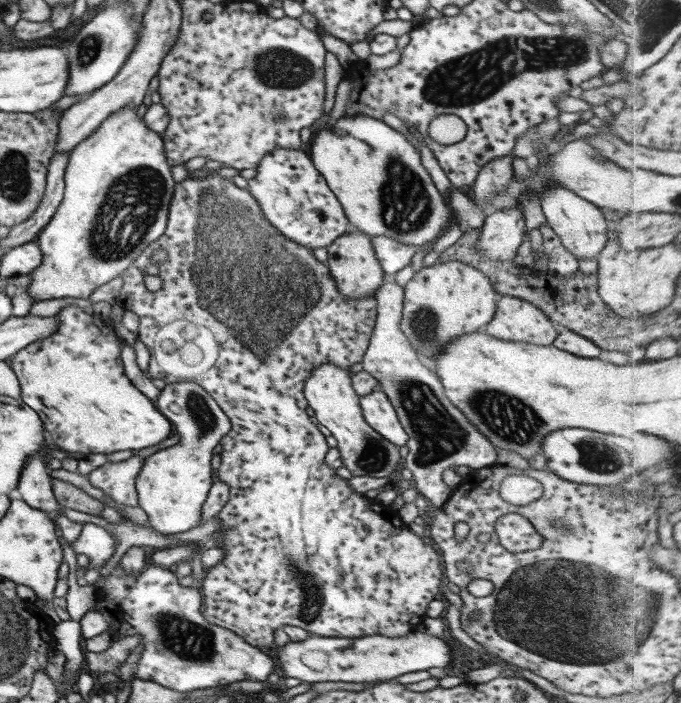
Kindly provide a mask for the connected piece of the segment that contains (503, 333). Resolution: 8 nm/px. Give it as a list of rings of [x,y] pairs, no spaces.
[[[512,295],[500,296],[497,311],[484,331],[500,340],[550,346],[557,332],[545,312]]]

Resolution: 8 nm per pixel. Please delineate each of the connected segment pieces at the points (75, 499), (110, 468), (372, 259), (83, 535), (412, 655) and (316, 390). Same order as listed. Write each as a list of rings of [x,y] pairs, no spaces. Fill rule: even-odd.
[[[52,477],[51,482],[53,484],[52,490],[55,494],[56,501],[62,508],[68,507],[72,510],[89,514],[90,516],[102,517],[102,510],[104,510],[105,504],[95,500],[92,496],[88,496],[86,492],[83,492],[71,483]]]
[[[133,456],[134,458],[121,462],[108,461],[97,467],[88,475],[90,484],[112,497],[118,505],[138,507],[139,499],[135,482],[144,458]]]
[[[351,228],[334,240],[327,251],[327,263],[331,277],[336,281],[339,291],[345,299],[358,300],[368,295],[376,296],[377,290],[383,283],[385,272],[377,259],[371,236]]]
[[[91,522],[83,524],[77,538],[78,542],[70,542],[70,546],[76,554],[86,554],[90,558],[84,577],[88,585],[95,584],[101,576],[102,566],[116,552],[114,539],[105,528]]]
[[[414,630],[404,637],[381,635],[364,638],[324,638],[309,636],[302,642],[289,642],[276,647],[278,662],[288,678],[302,682],[368,682],[386,681],[402,674],[423,671],[428,668],[443,668],[452,662],[447,640],[422,634]]]
[[[333,363],[322,364],[320,368],[312,370],[312,374],[306,378],[304,395],[318,422],[337,440],[337,449],[340,451],[343,466],[350,470],[354,477],[384,478],[402,466],[401,447],[388,442],[366,424],[362,416],[360,396],[352,388],[349,369],[340,370]]]

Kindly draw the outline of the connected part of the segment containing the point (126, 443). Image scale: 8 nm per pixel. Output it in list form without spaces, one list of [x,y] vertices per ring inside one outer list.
[[[76,305],[64,307],[55,317],[59,323],[52,336],[28,344],[8,360],[22,388],[20,399],[42,418],[51,445],[71,455],[85,457],[140,450],[171,437],[172,425],[156,410],[155,402],[152,404],[153,401],[136,390],[126,378],[121,360],[124,344],[115,333],[113,321],[98,314],[90,315]]]

